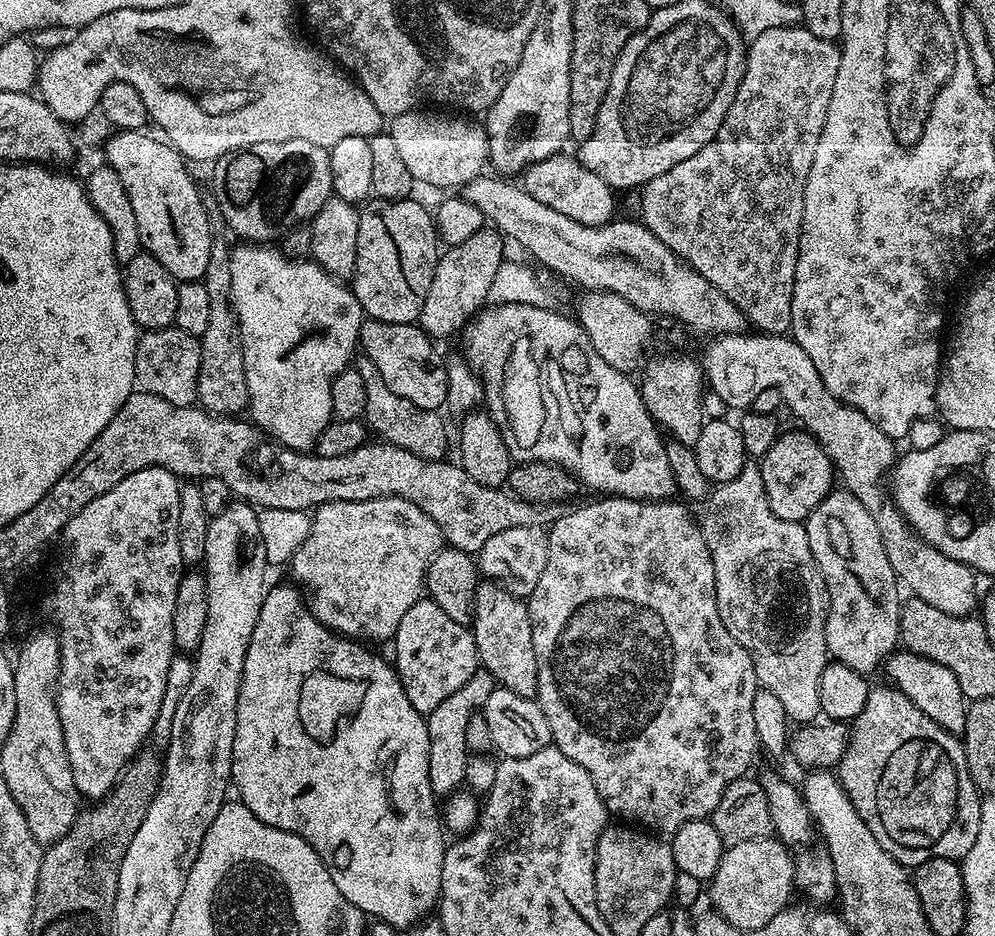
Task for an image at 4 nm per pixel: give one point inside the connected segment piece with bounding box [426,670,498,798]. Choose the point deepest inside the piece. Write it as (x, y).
(449, 748)

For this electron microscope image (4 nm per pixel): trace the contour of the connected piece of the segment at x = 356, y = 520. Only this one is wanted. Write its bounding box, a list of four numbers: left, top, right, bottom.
[290,496,441,642]

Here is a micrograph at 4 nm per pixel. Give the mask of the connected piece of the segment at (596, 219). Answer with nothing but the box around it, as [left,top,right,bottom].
[522,154,617,224]

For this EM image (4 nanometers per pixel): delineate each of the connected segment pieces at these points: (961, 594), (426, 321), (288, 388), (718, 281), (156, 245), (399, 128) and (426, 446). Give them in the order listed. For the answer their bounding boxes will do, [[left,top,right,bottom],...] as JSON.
[[702,334,978,616],[418,226,506,342],[230,242,366,452],[642,24,841,314],[102,130,212,282],[390,110,488,188],[354,355,448,460]]

